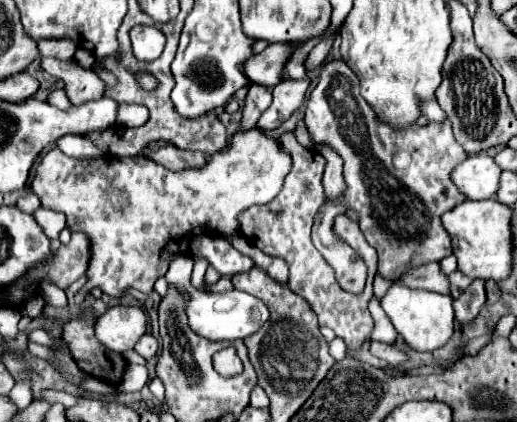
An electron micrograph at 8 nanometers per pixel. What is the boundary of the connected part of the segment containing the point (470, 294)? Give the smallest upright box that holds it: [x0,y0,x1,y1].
[454,279,486,323]

